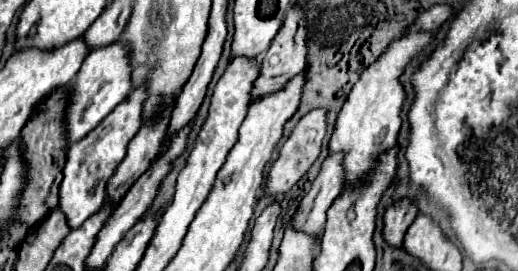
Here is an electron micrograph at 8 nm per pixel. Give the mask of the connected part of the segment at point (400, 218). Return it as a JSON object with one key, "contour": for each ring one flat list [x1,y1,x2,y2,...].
{"contour":[[400,200,394,206,390,206,382,218,384,220,384,230,382,230,384,242,394,248,400,248,404,234,414,222,414,218,416,218,416,208,410,200]]}

